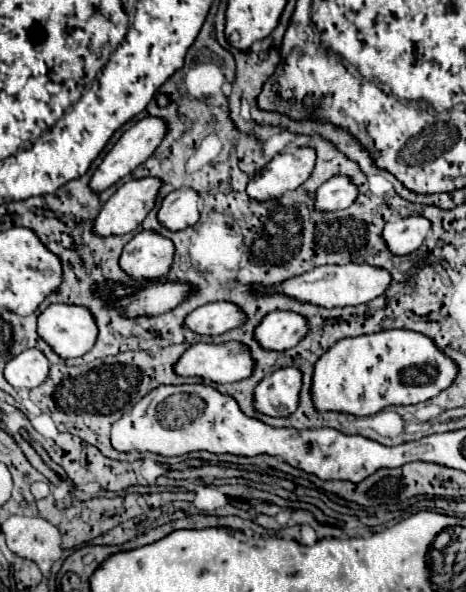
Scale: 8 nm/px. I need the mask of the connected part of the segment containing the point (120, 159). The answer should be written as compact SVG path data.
M145 117L145 119L137 121L135 125L131 125L121 135L121 139L115 143L115 147L107 153L107 157L103 159L103 163L99 165L99 169L95 171L95 175L93 175L93 179L89 183L91 189L95 193L101 193L107 187L111 187L113 183L117 183L119 179L123 179L125 175L129 175L135 167L139 167L141 163L145 163L153 155L153 151L163 141L163 135L167 135L167 123L163 123L163 119L159 119L159 117Z

